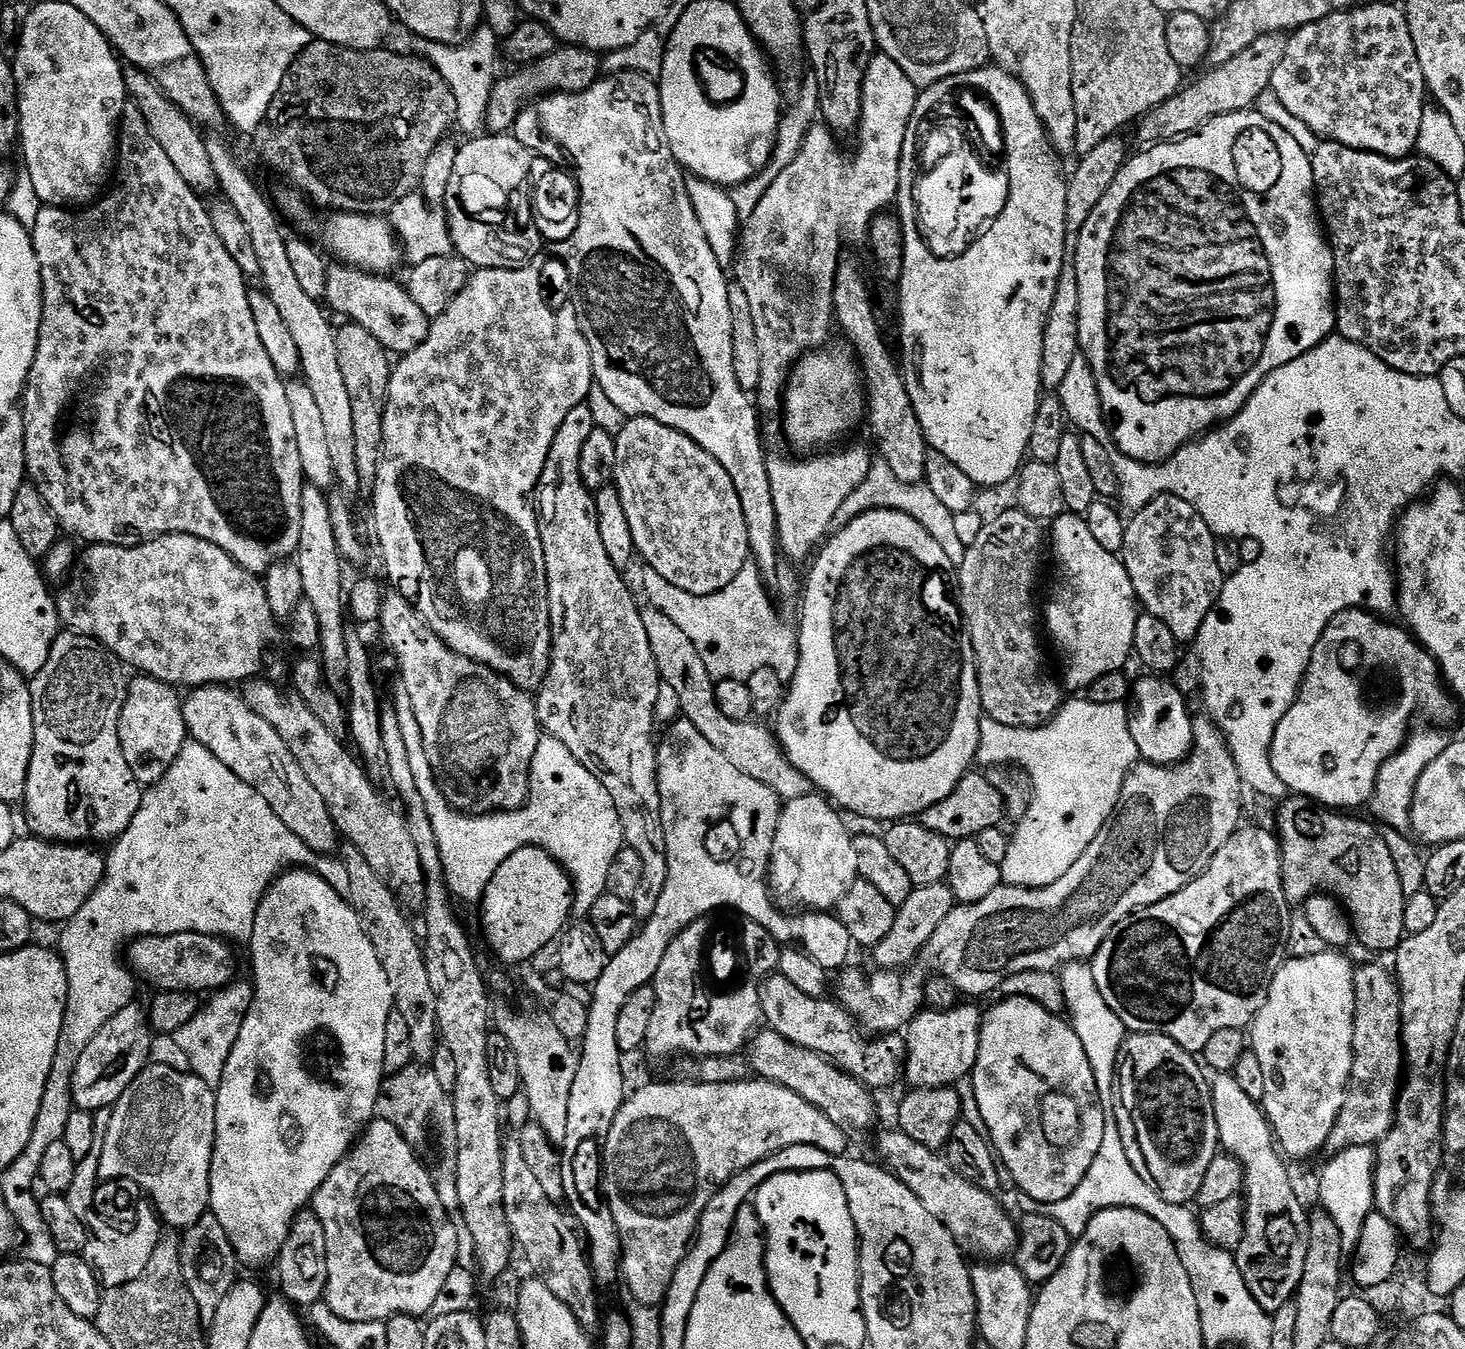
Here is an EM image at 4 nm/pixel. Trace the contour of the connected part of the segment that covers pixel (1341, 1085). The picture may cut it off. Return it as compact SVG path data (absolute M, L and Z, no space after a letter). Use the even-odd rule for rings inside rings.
M1324 950L1328 952L1316 952L1313 956L1300 956L1297 960L1285 959L1284 964L1276 971L1274 982L1270 986L1270 994L1262 1006L1262 1010L1256 1015L1256 1019L1250 1025L1250 1048L1256 1053L1258 1062L1262 1062L1262 1074L1266 1074L1266 1086L1264 1087L1264 1099L1262 1107L1273 1131L1279 1147L1285 1157L1293 1156L1296 1160L1304 1160L1315 1152L1324 1152L1328 1147L1328 1139L1334 1130L1336 1123L1340 1121L1340 1112L1344 1109L1344 1101L1350 1095L1352 1078L1352 1047L1354 1046L1354 1010L1356 999L1354 998L1354 982L1356 974L1354 964L1351 964L1344 956L1339 956L1339 951Z

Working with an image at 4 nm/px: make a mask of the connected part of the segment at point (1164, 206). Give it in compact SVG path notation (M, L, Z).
M1249 110L1219 116L1205 124L1199 132L1194 132L1190 136L1185 136L1167 144L1158 144L1149 147L1147 150L1140 151L1144 152L1138 153L1137 156L1135 153L1129 159L1124 169L1118 174L1118 178L1114 178L1114 186L1110 186L1110 190L1106 192L1106 198L1102 198L1102 202L1098 202L1098 206L1092 211L1090 218L1086 218L1086 222L1079 225L1078 232L1080 232L1080 237L1077 240L1075 237L1074 240L1074 252L1076 248L1074 271L1078 278L1078 294L1080 295L1080 350L1088 360L1088 364L1091 365L1093 372L1102 374L1102 376L1104 372L1102 404L1105 409L1109 408L1116 415L1116 444L1125 452L1125 457L1128 460L1138 460L1141 464L1162 464L1165 460L1172 457L1183 444L1197 439L1201 434L1217 427L1221 422L1231 420L1248 403L1248 399L1256 393L1260 383L1270 373L1282 366L1286 366L1290 362L1294 362L1298 358L1302 358L1309 350L1318 347L1319 344L1333 335L1336 326L1336 309L1334 307L1336 263L1334 262L1332 245L1326 239L1326 232L1318 215L1318 201L1314 195L1316 183L1312 173L1312 157L1310 153L1302 150L1302 146L1298 146L1298 142L1294 142L1294 138L1290 138L1290 134L1286 134L1286 130L1282 130L1282 126L1270 122L1260 112Z

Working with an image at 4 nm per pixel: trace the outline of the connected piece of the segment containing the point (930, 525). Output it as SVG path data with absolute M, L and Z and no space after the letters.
M873 463L870 474L862 482L862 486L858 486L858 490L854 490L854 494L850 494L850 498L846 498L846 502L842 502L842 508L838 510L836 515L836 524L840 526L849 524L854 518L879 508L890 508L895 512L907 512L943 546L946 554L953 562L963 561L966 546L958 539L958 533L954 527L956 513L946 510L946 505L938 499L938 494L934 494L934 490L927 482L907 484L902 482L900 473L890 470L888 464Z

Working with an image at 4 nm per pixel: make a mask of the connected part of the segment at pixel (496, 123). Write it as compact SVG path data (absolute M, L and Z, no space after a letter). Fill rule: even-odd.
M557 46L554 54L546 54L546 58L536 60L533 64L525 64L513 76L497 79L490 94L488 103L488 118L486 128L492 134L504 134L515 129L516 119L522 109L528 107L534 100L553 92L581 92L602 76L602 60L588 48L575 46ZM601 68L601 72L600 72Z

